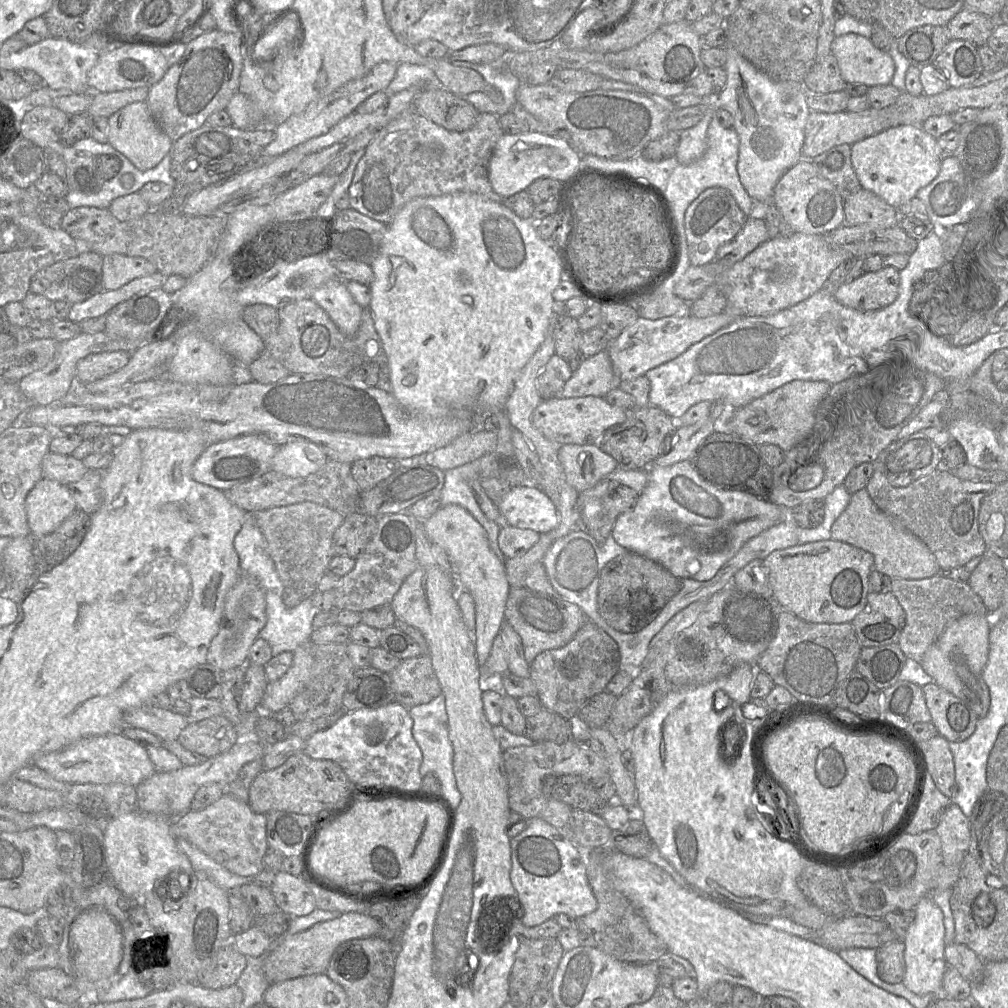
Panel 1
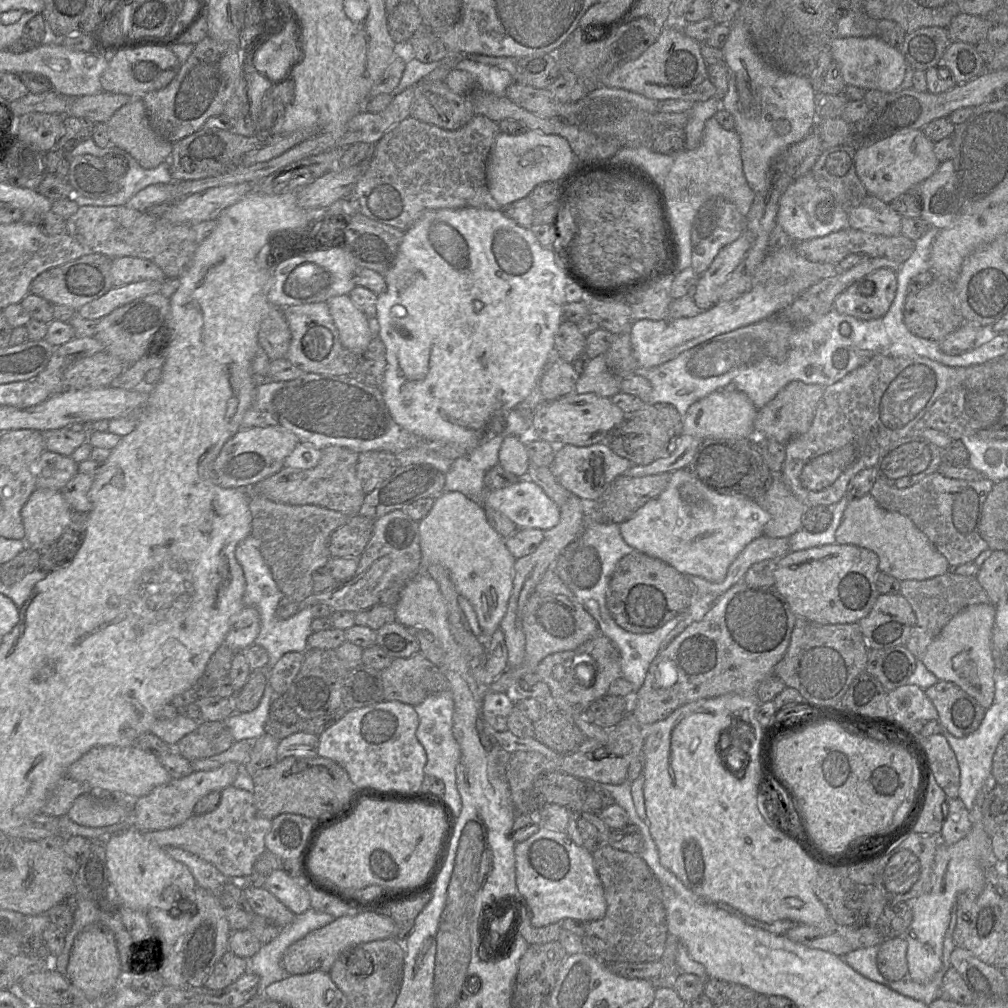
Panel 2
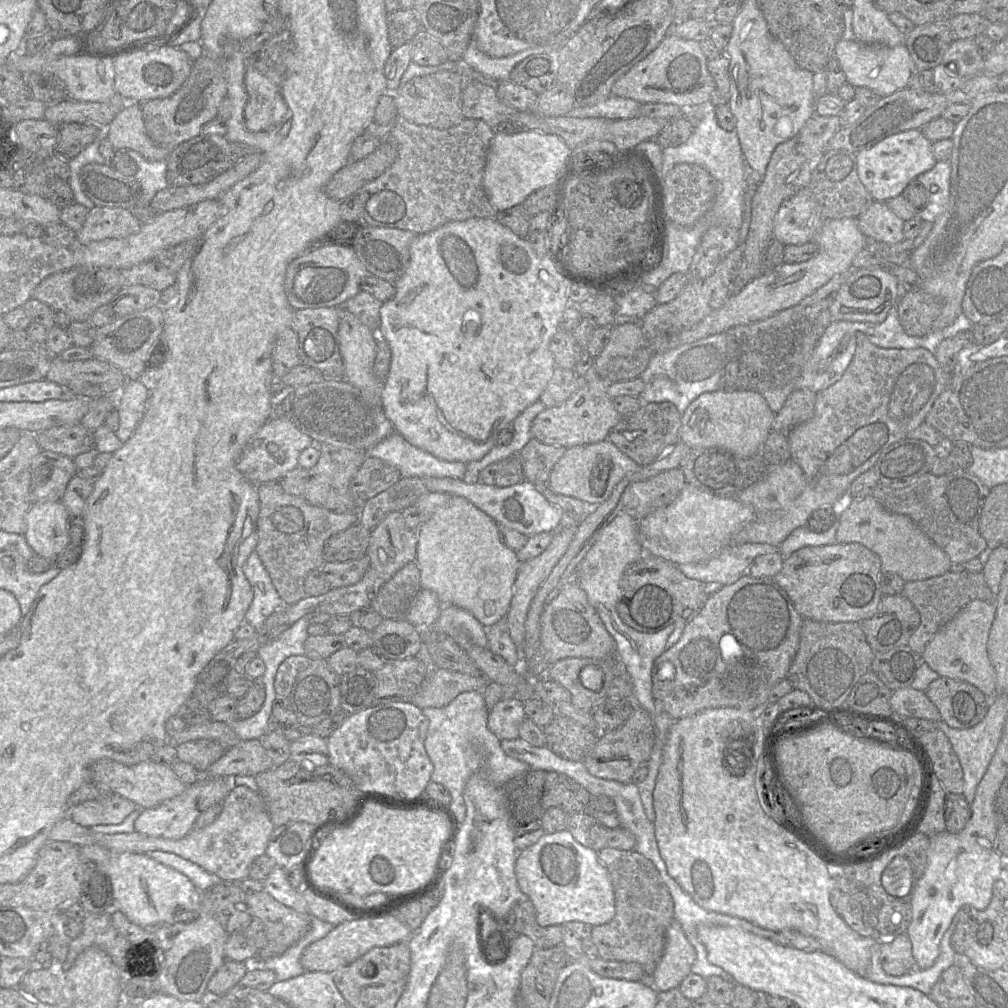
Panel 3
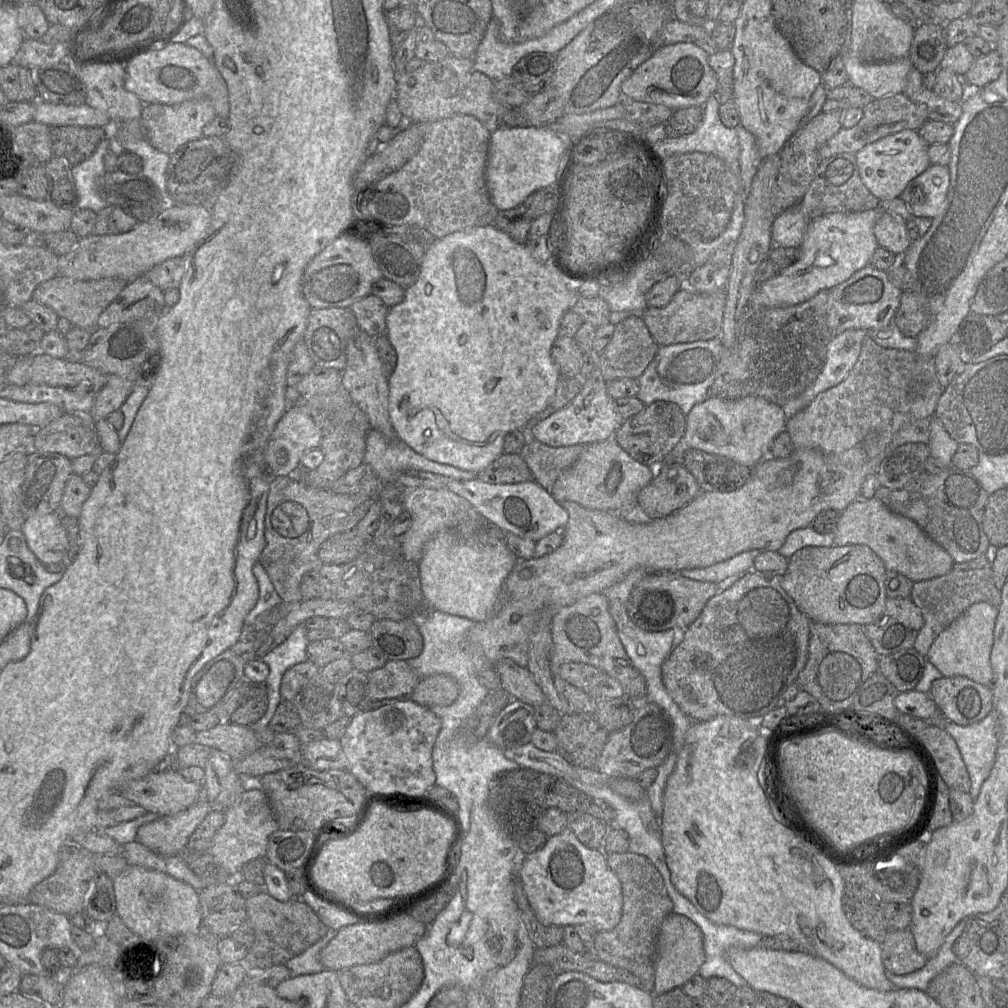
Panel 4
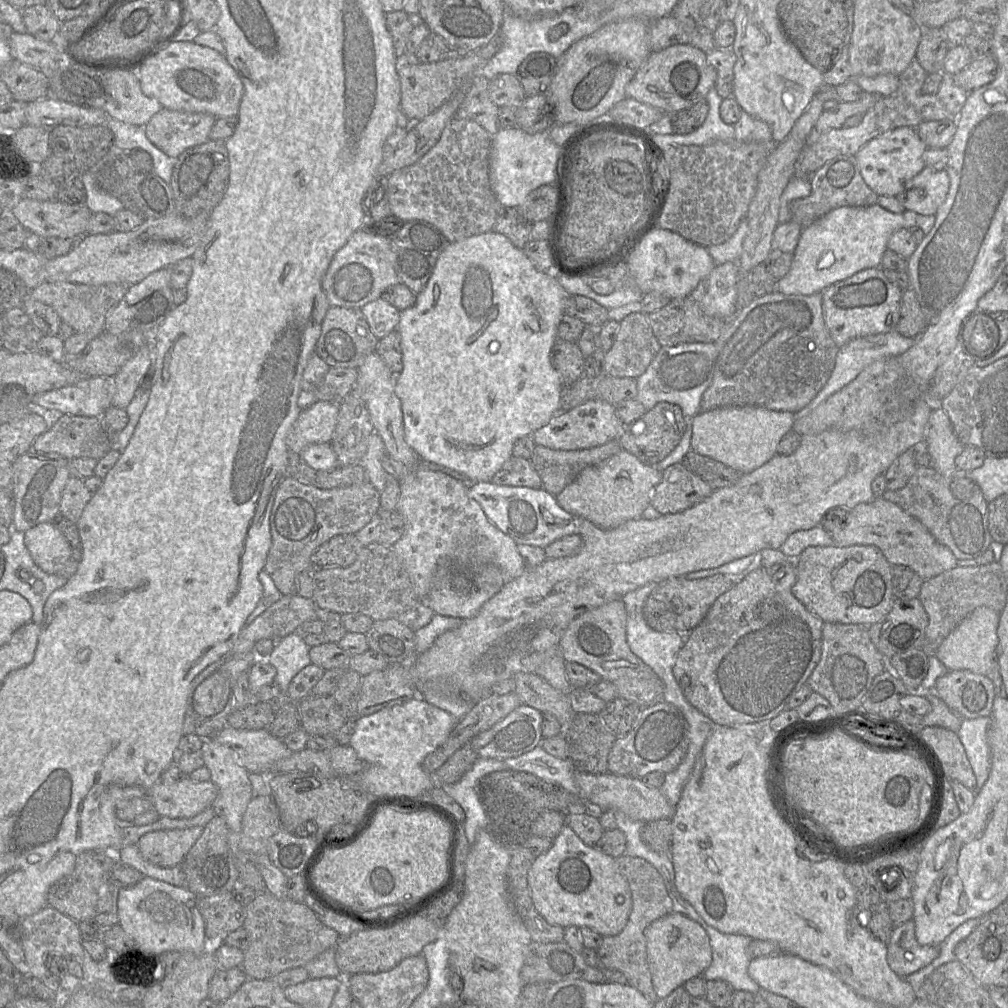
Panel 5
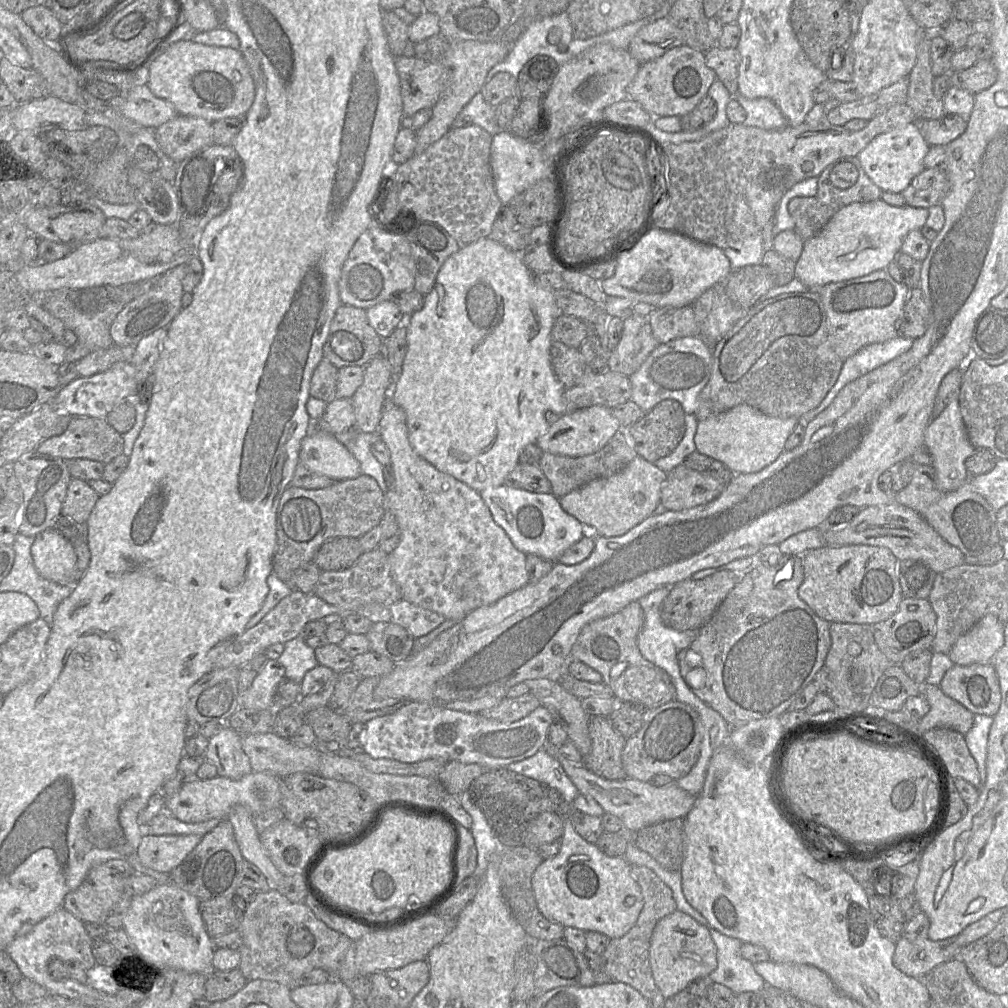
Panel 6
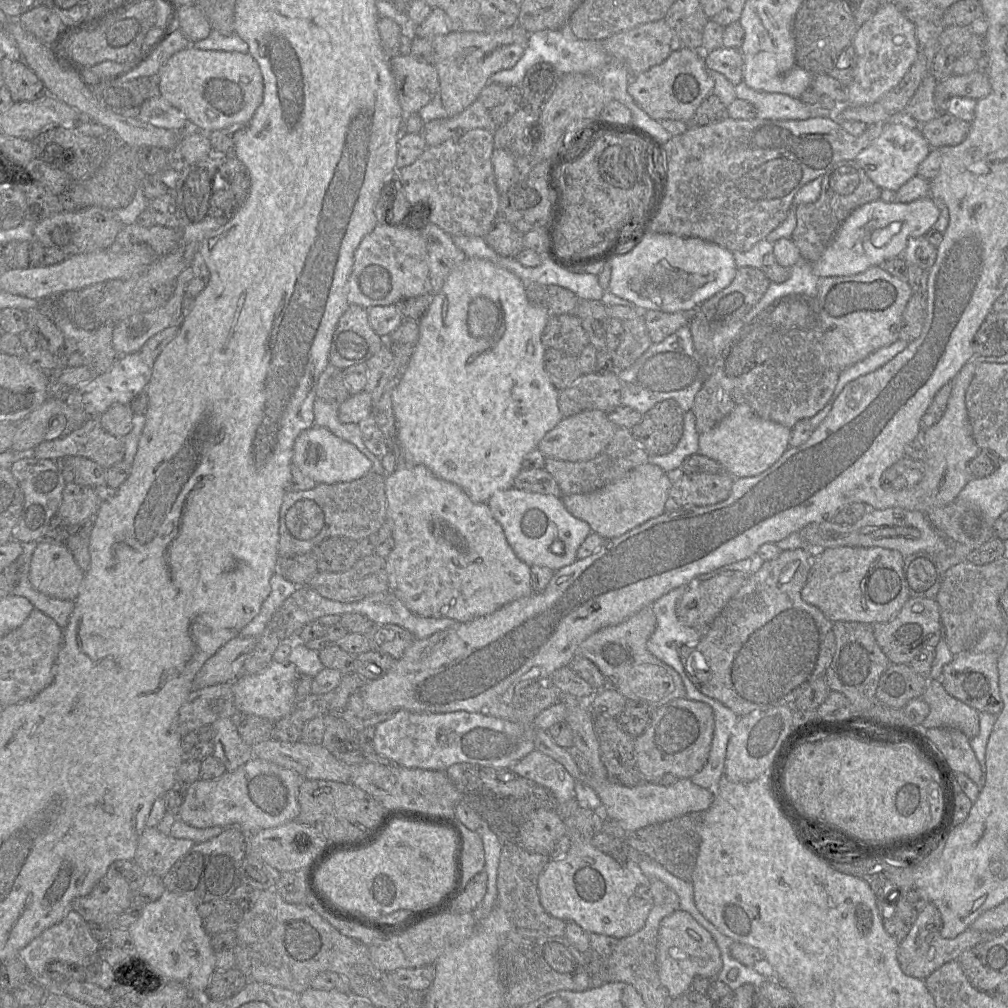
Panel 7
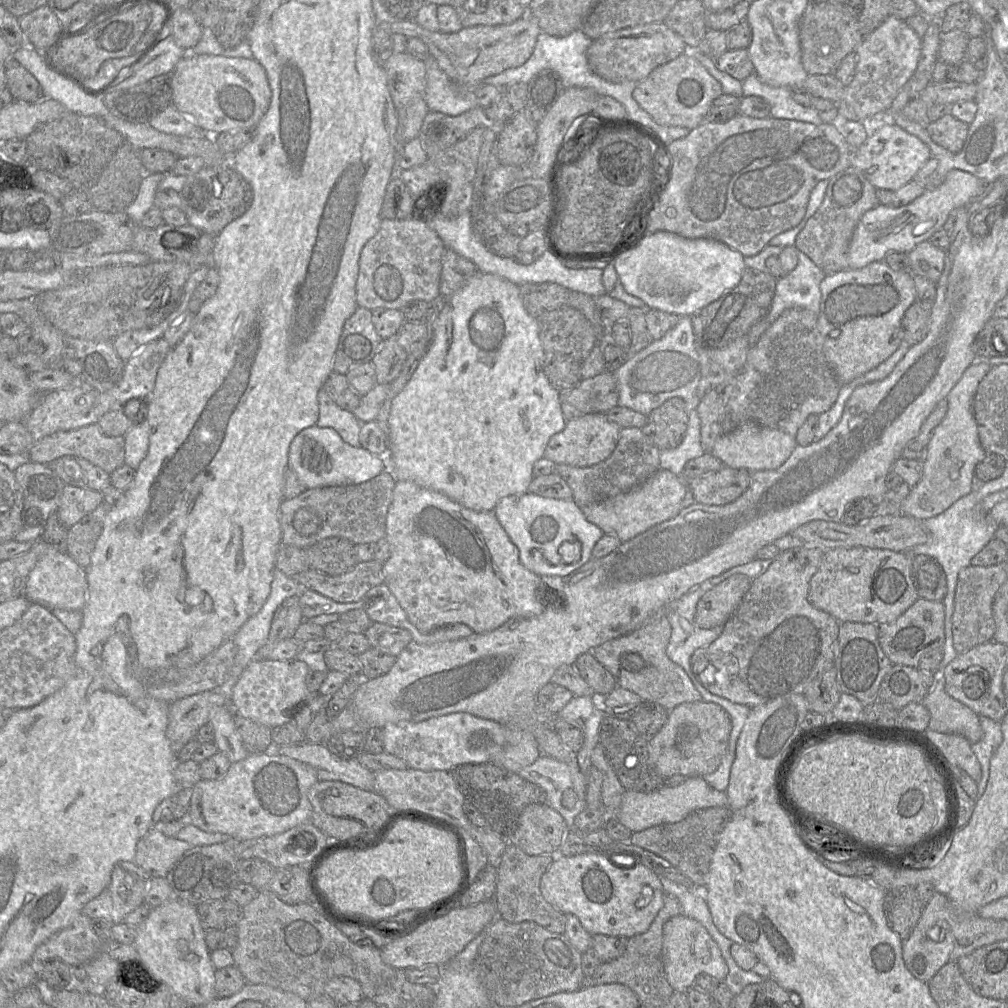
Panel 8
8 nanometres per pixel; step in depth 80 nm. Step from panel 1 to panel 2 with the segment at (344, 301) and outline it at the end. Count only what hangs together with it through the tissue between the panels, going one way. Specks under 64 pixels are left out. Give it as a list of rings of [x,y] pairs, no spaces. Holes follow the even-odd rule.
[[[349,295],[332,297],[326,303],[343,346],[362,355],[372,339],[365,314],[352,302]]]

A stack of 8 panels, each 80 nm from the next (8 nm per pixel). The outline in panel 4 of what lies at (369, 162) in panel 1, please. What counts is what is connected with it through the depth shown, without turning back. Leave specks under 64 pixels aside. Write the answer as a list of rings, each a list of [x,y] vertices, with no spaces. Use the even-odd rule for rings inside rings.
[[[455,114],[448,118],[431,122],[431,125],[429,125],[428,136],[423,142],[418,153],[399,170],[385,176],[381,180],[373,183],[370,187],[362,191],[361,197],[364,196],[364,200],[366,200],[367,208],[371,216],[371,220],[368,221],[379,222],[384,227],[415,225],[426,229],[437,239],[443,238],[454,232],[463,231],[474,227],[494,225],[499,210],[492,203],[485,182],[485,169],[490,144],[490,137],[491,132],[489,132],[477,118],[470,115]]]

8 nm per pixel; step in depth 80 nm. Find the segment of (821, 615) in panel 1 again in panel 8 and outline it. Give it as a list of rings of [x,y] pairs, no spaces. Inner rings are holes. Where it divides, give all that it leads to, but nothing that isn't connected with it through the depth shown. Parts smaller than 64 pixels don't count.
[[[869,547],[825,550],[809,584],[807,599],[838,622],[881,624],[895,621],[919,595],[912,579],[908,552]]]

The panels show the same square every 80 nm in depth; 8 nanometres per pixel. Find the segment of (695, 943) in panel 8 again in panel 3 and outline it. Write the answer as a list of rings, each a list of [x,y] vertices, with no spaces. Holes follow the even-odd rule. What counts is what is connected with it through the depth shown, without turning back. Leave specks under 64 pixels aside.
[[[673,920],[666,931],[663,955],[652,974],[652,986],[659,991],[678,988],[691,973],[696,951],[687,939],[682,926]]]

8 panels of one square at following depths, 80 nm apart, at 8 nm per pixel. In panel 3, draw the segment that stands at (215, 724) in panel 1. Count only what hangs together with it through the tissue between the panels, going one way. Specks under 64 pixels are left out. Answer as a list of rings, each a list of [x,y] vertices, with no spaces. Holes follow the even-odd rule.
[[[198,739],[179,744],[176,747],[178,760],[193,765],[205,772],[227,750],[218,742]]]

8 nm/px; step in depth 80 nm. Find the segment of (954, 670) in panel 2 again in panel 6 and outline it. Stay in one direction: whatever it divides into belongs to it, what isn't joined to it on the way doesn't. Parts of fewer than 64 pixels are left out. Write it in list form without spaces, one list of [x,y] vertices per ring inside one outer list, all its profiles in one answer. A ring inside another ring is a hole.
[[[992,614],[984,616],[955,642],[949,658],[960,666],[992,663],[1004,644],[1004,624]]]

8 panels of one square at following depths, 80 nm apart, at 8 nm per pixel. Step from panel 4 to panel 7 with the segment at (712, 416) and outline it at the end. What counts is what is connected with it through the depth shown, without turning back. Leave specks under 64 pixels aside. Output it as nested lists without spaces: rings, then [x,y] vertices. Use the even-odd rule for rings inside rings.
[[[748,405],[735,407],[716,427],[699,435],[699,454],[718,463],[734,478],[757,476],[777,462],[789,448],[792,430],[764,419]]]

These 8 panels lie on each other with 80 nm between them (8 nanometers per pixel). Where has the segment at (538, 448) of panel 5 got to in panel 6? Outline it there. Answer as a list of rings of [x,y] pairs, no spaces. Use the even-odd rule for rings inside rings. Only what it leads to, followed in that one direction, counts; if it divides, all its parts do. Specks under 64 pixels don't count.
[[[620,429],[603,448],[595,453],[580,457],[570,457],[544,452],[538,465],[551,483],[551,493],[560,498],[593,480],[616,474],[637,455],[628,438],[626,429]]]

